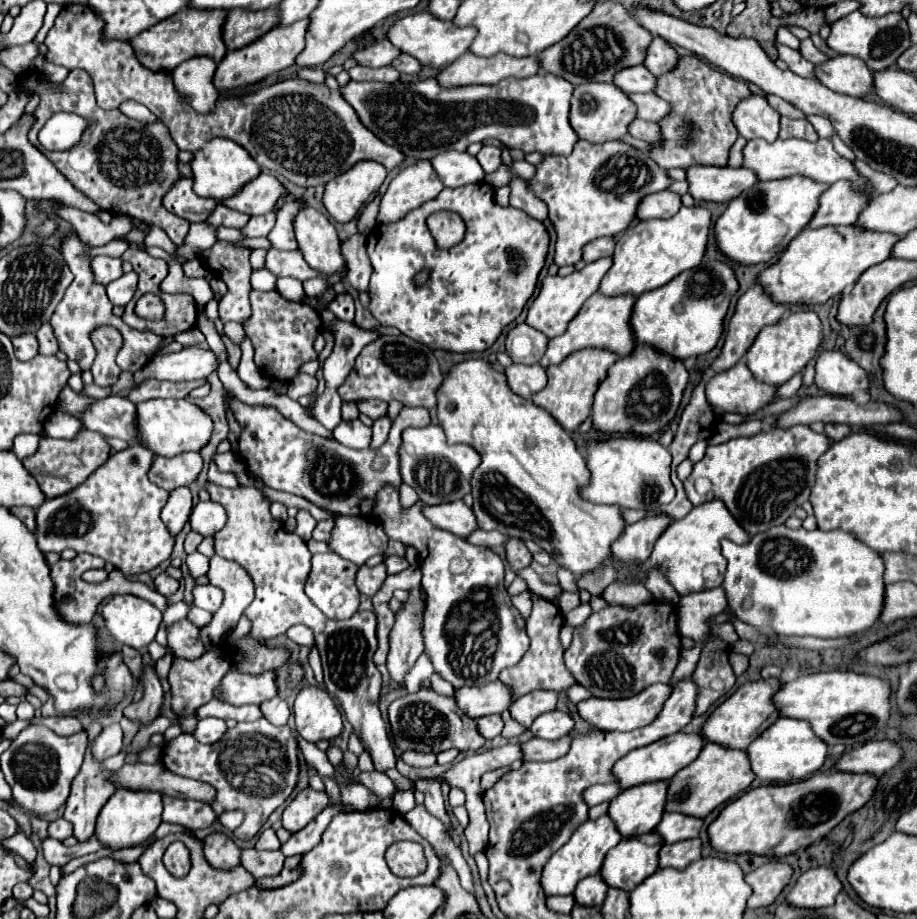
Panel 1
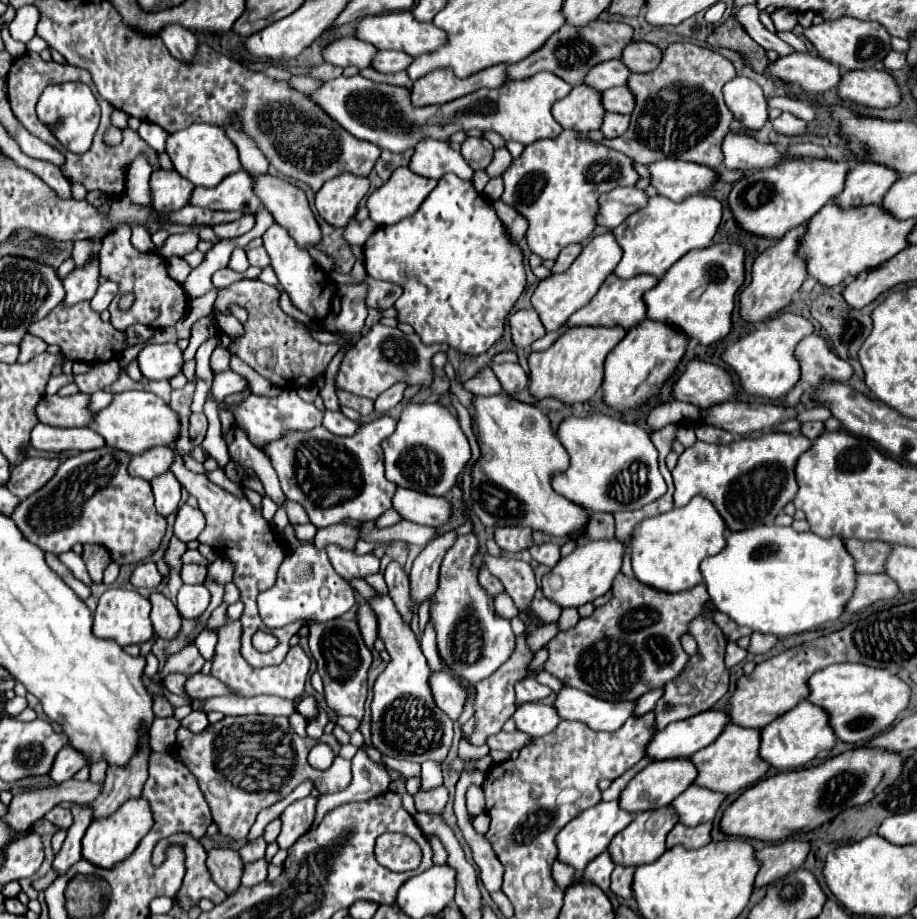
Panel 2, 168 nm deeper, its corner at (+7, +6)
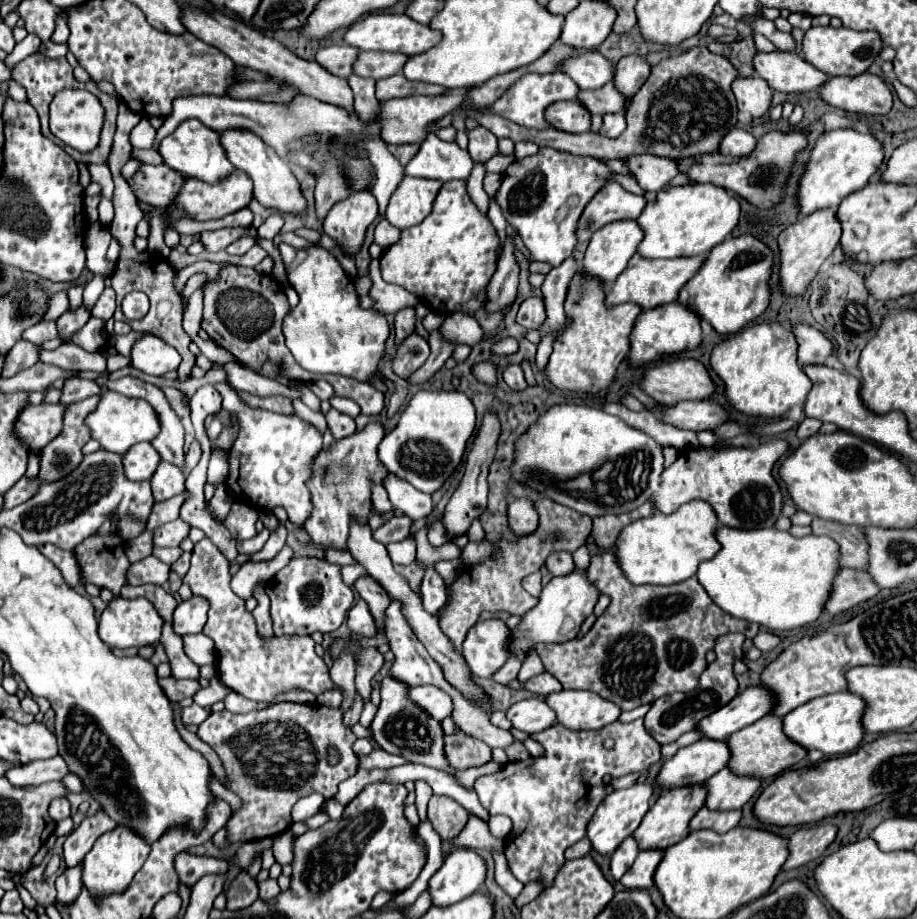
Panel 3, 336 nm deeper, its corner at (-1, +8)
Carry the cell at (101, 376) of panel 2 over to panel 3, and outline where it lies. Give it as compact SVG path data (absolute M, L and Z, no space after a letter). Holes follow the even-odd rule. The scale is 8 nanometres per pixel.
M73 378L73 380L67 380L61 388L61 404L67 406L67 404L75 404L75 402L81 402L89 396L97 396L101 392L101 386L93 380L83 380L83 378Z

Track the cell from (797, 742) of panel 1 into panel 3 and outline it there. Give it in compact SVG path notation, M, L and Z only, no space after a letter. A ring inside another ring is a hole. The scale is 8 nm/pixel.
M837 692L813 698L783 718L783 730L789 738L807 750L821 750L823 754L849 754L863 742L865 730L861 724L865 700L853 692Z

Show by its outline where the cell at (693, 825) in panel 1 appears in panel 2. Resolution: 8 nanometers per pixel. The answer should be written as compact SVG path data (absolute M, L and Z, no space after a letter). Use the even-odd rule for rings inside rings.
M689 786L683 794L679 794L671 802L671 808L677 812L679 824L697 826L713 820L723 800L725 800L725 794L717 794L699 786Z

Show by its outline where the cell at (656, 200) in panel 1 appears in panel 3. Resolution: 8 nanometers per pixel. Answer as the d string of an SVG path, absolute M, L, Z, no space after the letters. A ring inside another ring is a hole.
M605 184L585 206L579 224L577 224L577 244L589 242L597 228L603 228L609 222L631 218L635 220L645 208L645 198L635 196L621 188L619 184Z

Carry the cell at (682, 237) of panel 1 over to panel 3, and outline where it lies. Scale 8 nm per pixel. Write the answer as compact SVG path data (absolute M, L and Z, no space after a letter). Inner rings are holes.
M685 184L663 188L657 192L657 200L649 202L641 216L639 226L645 230L645 238L639 244L639 254L645 258L677 258L709 254L713 246L721 244L725 236L739 222L739 202L733 192L721 186Z

